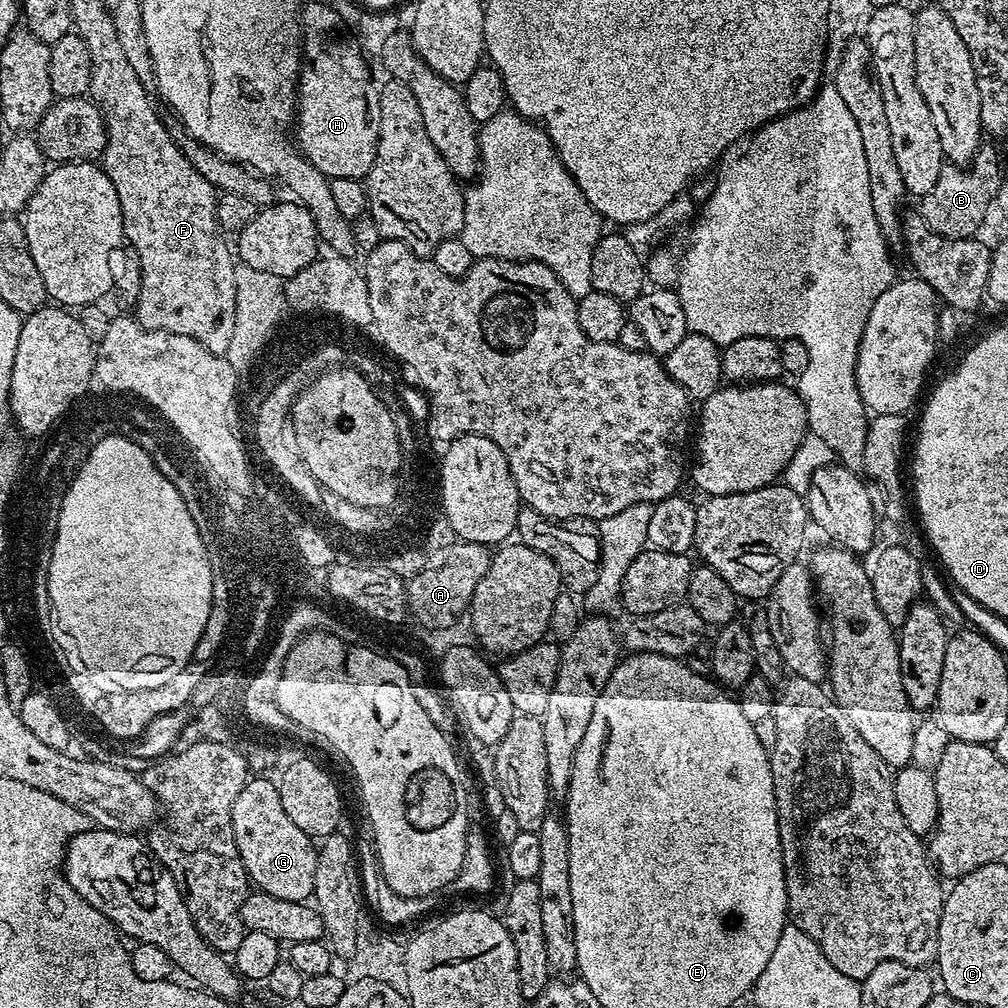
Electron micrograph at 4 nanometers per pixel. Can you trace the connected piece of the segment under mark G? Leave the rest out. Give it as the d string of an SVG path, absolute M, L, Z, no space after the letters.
M252 778L238 794L232 811L234 842L248 879L259 891L279 900L307 901L313 895L317 845L282 810L280 789L268 778Z

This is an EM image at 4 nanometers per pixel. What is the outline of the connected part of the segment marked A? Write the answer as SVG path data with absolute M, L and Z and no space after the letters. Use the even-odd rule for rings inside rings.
M457 540L448 546L437 547L431 553L432 556L430 558L427 557L427 565L419 573L411 575L411 578L407 581L406 591L409 611L414 615L414 618L416 616L423 629L448 630L452 628L452 625L457 622L463 613L464 615L467 613L472 603L474 590L477 589L478 583L485 577L493 555L487 545L461 540Z

